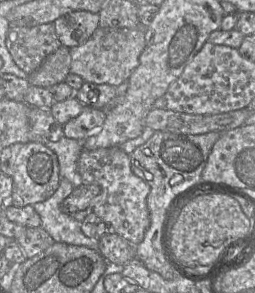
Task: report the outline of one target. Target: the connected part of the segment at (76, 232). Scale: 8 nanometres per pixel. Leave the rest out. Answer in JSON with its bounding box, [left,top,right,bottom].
[33,178,99,251]

